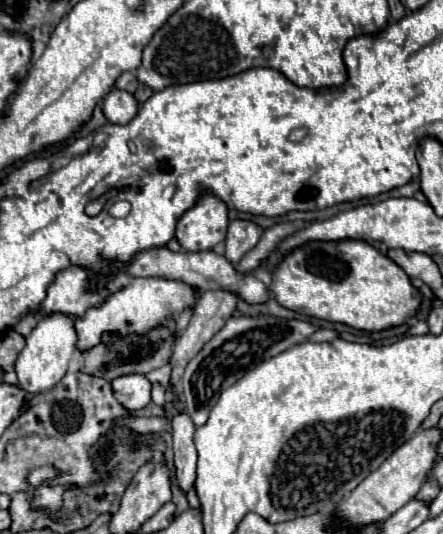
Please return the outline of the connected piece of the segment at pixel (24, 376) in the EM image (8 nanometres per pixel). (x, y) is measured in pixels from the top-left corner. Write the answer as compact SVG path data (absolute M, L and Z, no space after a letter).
M52 313L50 317L38 321L38 325L26 337L26 347L20 351L16 359L16 375L20 389L32 395L54 389L60 383L60 379L66 375L70 357L76 353L74 343L76 343L76 335L74 335L72 319L68 319L64 313Z

